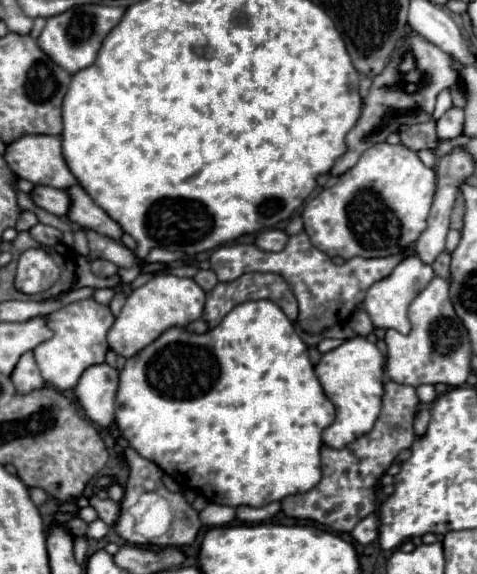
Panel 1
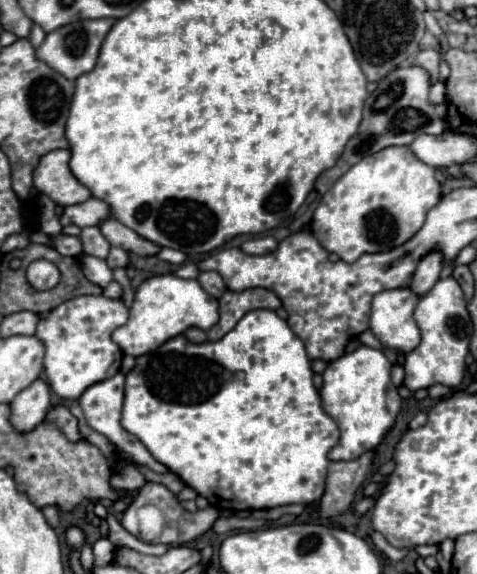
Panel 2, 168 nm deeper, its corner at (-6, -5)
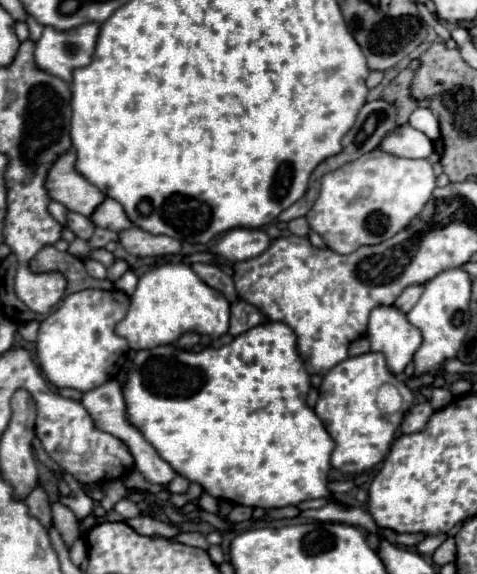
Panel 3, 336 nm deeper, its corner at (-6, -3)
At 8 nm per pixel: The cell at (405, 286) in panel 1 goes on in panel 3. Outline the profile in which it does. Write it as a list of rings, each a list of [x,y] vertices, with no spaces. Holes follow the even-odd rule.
[[[379,306],[371,312],[367,338],[371,342],[371,350],[381,352],[387,358],[387,368],[393,374],[401,374],[407,368],[407,364],[413,360],[417,348],[421,346],[421,332],[413,324],[409,324],[405,314],[395,306]]]

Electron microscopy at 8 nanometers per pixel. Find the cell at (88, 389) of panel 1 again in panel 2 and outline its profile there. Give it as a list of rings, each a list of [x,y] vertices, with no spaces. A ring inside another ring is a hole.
[[[117,372],[113,378],[107,378],[107,380],[101,380],[101,382],[89,386],[89,390],[85,390],[85,392],[81,394],[81,398],[79,398],[79,404],[81,404],[81,408],[83,408],[85,420],[87,420],[87,424],[89,424],[93,430],[97,430],[97,432],[103,434],[105,438],[109,438],[119,450],[127,452],[127,454],[133,458],[133,462],[145,464],[145,466],[149,466],[151,470],[163,474],[163,472],[167,472],[167,468],[165,468],[161,462],[157,462],[157,460],[149,454],[149,450],[147,450],[133,434],[129,434],[127,430],[123,430],[123,426],[119,424],[119,420],[121,420],[121,406],[123,406],[123,388],[125,388],[125,376],[123,376],[121,372]]]

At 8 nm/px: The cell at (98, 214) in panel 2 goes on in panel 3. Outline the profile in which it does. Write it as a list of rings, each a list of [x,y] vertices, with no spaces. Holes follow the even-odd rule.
[[[107,198],[97,210],[95,214],[91,216],[91,222],[95,226],[101,226],[101,228],[109,228],[109,230],[115,230],[115,232],[121,232],[125,228],[133,228],[133,222],[125,216],[125,210],[123,206],[113,200],[113,198]]]

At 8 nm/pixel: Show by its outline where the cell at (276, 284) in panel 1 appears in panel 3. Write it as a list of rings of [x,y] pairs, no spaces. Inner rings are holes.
[[[243,300],[231,304],[231,328],[229,328],[229,334],[239,336],[241,332],[247,332],[249,328],[255,328],[257,324],[263,324],[263,322],[265,322],[265,318],[255,306],[251,306],[251,304],[243,302]]]

